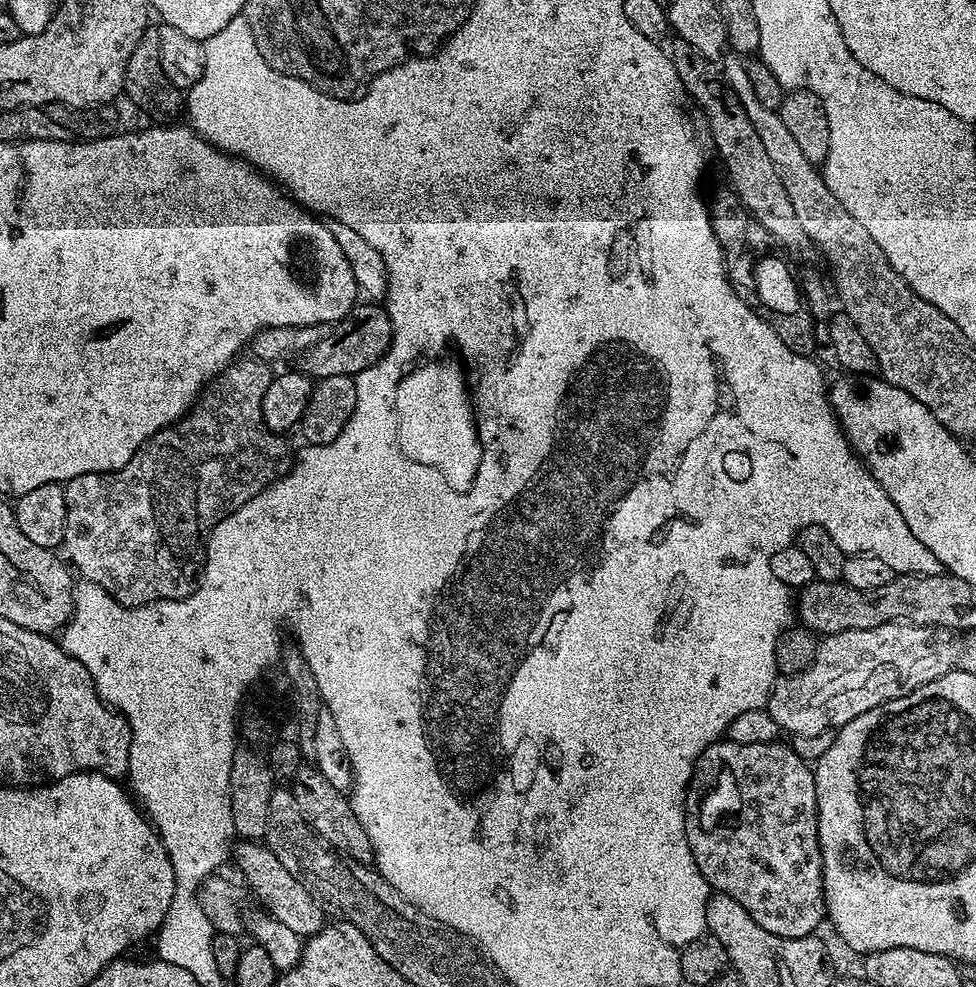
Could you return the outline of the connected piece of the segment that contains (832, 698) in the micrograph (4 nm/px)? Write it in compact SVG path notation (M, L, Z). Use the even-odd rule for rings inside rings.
M883 624L882 626L874 626L870 630L846 630L845 632L835 632L832 636L824 636L819 641L816 649L816 657L814 662L810 662L810 666L805 672L799 672L793 676L777 675L775 684L772 685L772 693L768 695L768 703L766 710L774 718L774 722L778 722L778 726L792 736L801 736L802 734L822 734L823 732L831 732L838 730L846 722L850 722L854 718L858 718L858 714L866 714L866 710L874 710L874 706L885 704L888 700L894 698L902 698L906 694L910 694L914 690L918 690L924 684L929 684L937 680L939 676L945 676L948 672L953 671L958 664L958 640L947 628L933 628L927 624Z

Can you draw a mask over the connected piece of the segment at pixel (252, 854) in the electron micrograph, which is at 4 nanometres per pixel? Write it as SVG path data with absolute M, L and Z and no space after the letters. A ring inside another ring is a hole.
M241 839L239 843L240 845L237 848L235 845L234 848L236 868L244 875L243 883L250 889L251 895L256 895L264 903L263 911L278 922L282 922L282 926L294 930L294 934L301 938L310 937L320 931L326 923L324 909L308 893L306 886L302 886L302 882L298 882L298 878L294 878L290 870L282 866L282 862L278 862L278 858L268 849L267 843L246 839Z

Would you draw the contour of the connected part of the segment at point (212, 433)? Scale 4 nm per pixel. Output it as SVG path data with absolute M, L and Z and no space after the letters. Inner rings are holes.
M248 358L237 359L235 362L229 364L228 369L225 370L225 372L220 373L220 375L217 376L216 379L213 380L212 383L204 389L203 393L207 394L208 396L208 404L204 404L204 408L193 407L187 416L181 416L175 424L167 428L163 428L162 431L153 434L153 436L149 438L149 440L147 440L147 442L145 442L145 444L142 445L139 450L136 451L134 458L130 462L126 462L126 466L124 468L119 468L116 472L91 472L90 474L82 474L78 478L69 480L64 484L64 493L66 494L66 534L64 535L64 543L62 548L63 551L68 551L69 557L67 556L67 559L70 561L71 567L75 569L77 573L80 571L79 575L83 577L83 579L94 582L98 586L105 588L111 594L111 596L117 600L118 603L125 604L127 608L137 608L143 604L159 603L159 601L163 599L162 594L164 590L162 588L162 583L165 582L166 578L178 578L180 576L186 576L188 579L193 579L192 581L195 581L197 577L201 575L202 565L206 555L206 541L208 539L209 532L211 532L215 524L217 524L217 522L220 521L223 516L229 516L234 510L238 510L246 502L250 502L250 498L257 496L257 494L259 494L263 488L268 487L268 485L271 484L273 480L285 475L285 473L289 471L290 460L288 464L288 444L286 441L284 441L287 439L285 439L281 433L272 432L266 426L266 422L262 418L262 401L252 400L252 408L248 408L248 400L240 400L240 396L248 396L248 376L252 376L252 372L248 372Z

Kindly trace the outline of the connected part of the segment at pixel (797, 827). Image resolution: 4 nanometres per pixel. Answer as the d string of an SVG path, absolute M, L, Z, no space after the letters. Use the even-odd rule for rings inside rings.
M721 738L715 744L711 744L696 760L696 767L692 769L692 780L688 784L688 793L684 803L684 821L686 822L686 838L690 850L694 854L694 862L698 862L698 870L706 878L709 889L712 892L730 894L762 930L770 930L770 934L778 934L778 938L802 938L811 936L817 930L816 927L826 920L824 911L824 867L822 866L822 854L820 853L820 839L818 838L818 798L816 797L816 773L809 761L798 758L794 750L787 744L773 742L759 744L750 742L734 742L727 738Z

